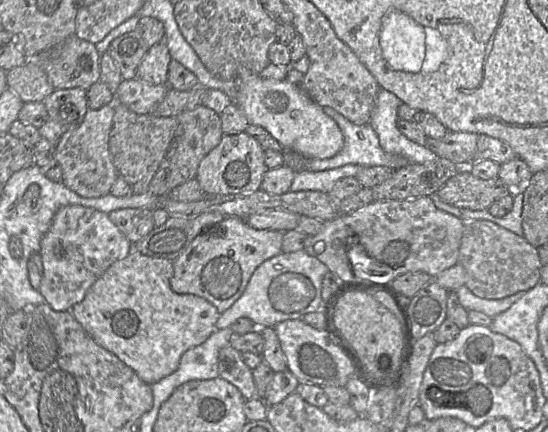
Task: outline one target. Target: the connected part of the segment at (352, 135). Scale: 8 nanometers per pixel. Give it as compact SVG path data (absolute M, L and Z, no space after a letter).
M331 107L322 108L341 129L344 147L336 156L329 159L306 159L305 170L324 171L345 165L384 166L395 170L411 164L404 157L385 152L371 125L357 125Z

